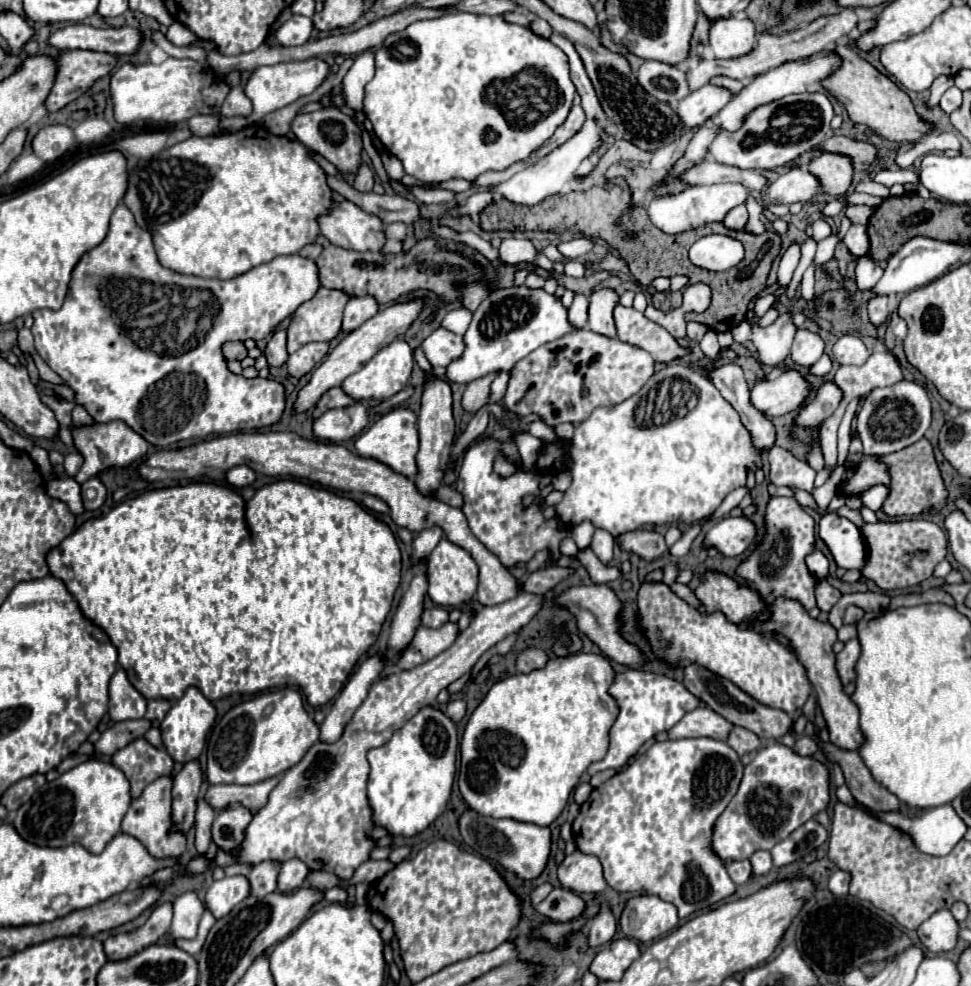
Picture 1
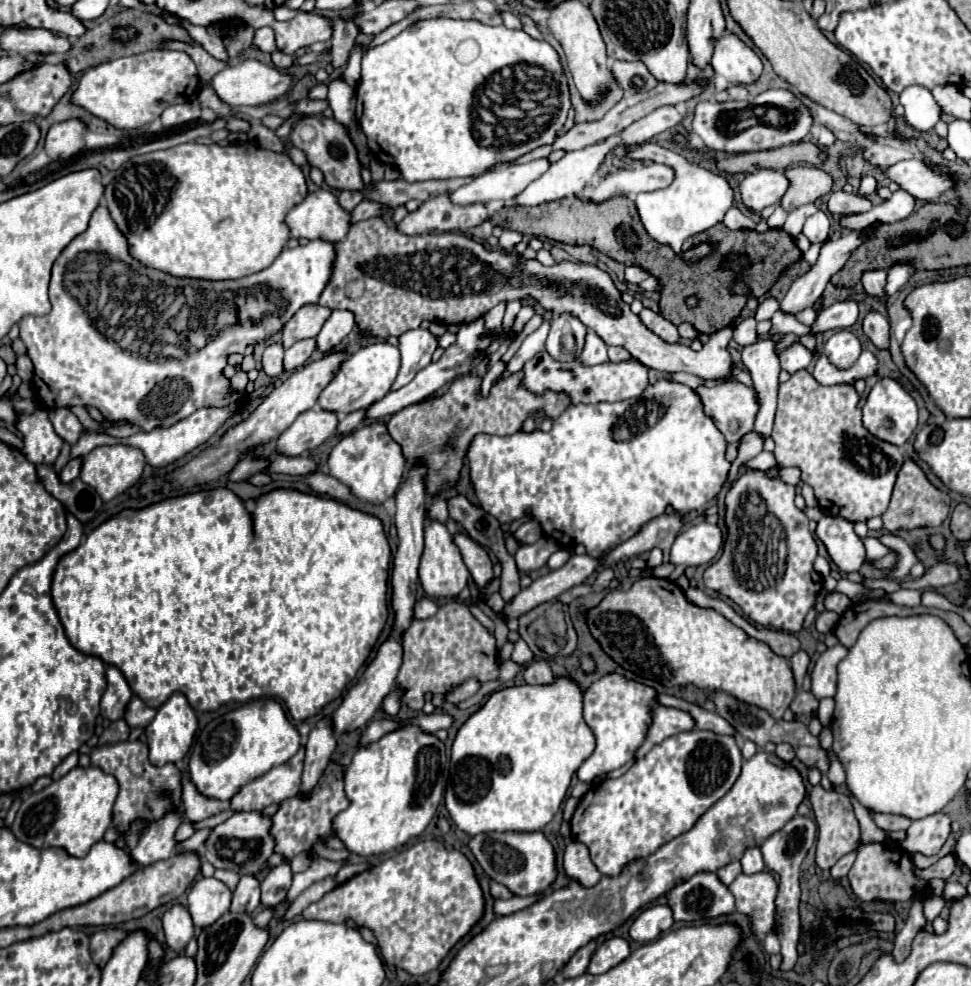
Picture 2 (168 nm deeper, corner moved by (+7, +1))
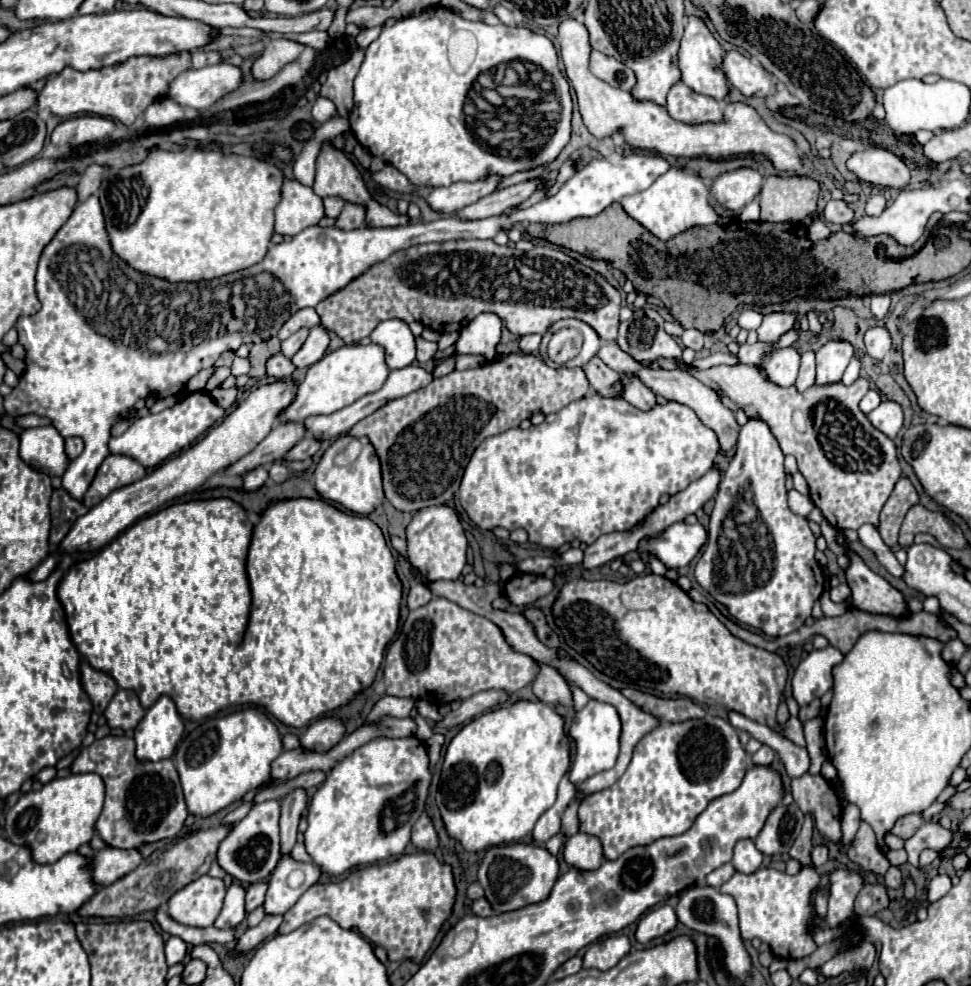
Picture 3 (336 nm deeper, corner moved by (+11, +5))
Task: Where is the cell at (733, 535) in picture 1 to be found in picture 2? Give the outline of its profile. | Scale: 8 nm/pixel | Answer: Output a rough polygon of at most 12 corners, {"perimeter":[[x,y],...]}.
{"perimeter":[[702,521],[676,537],[670,549],[676,581],[688,567],[712,561],[724,537]]}

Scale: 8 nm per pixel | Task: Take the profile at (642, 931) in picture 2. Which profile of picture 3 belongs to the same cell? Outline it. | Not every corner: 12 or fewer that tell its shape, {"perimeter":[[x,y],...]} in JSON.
{"perimeter":[[670,905],[654,907],[640,917],[640,943],[672,931],[678,923]]}

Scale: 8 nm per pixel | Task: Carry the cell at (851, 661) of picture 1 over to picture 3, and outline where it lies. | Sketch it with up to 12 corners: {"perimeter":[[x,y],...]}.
{"perimeter":[[828,645],[794,671],[792,695],[808,705],[832,687],[844,655]]}

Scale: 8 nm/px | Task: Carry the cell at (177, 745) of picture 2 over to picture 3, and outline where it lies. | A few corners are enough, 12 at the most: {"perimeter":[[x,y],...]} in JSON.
{"perimeter":[[164,695],[134,729],[136,757],[172,757],[184,733]]}

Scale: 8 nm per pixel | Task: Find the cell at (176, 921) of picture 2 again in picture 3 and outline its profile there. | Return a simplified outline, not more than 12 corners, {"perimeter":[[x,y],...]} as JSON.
{"perimeter":[[180,937],[166,941],[168,965],[180,963],[188,953]]}

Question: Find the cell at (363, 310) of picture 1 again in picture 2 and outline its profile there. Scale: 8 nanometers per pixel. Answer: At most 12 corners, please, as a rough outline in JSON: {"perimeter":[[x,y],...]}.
{"perimeter":[[332,311],[316,337],[316,349],[330,353],[354,329],[348,311]]}

